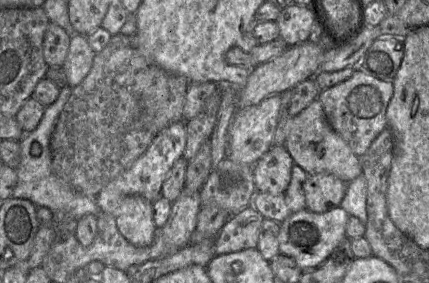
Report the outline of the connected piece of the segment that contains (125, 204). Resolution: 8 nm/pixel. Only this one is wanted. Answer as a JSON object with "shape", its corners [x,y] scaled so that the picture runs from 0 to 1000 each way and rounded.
{"shape":[[[326,689],[289,696],[263,749],[277,820],[308,866],[350,866],[361,837],[357,717]]]}

